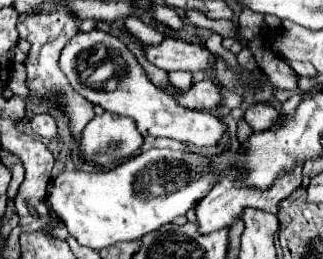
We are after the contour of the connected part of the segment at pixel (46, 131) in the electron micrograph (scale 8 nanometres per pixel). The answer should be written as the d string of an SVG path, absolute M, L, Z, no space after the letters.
M38 113L38 115L34 115L32 119L30 119L30 127L32 127L32 131L34 133L38 133L40 137L46 137L46 139L52 139L52 137L56 137L56 121L54 121L54 117L52 115L48 115L48 113Z

